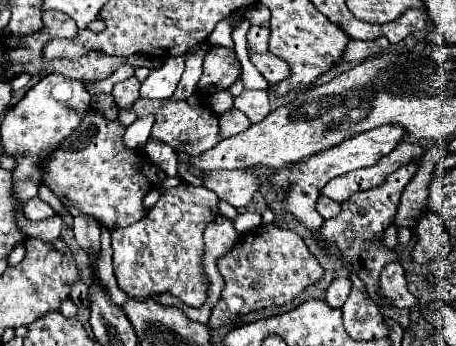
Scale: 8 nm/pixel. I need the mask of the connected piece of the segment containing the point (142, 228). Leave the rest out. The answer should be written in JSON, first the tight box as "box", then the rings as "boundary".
{"box":[112,182,218,306],"boundary":[[[180,182],[176,188],[162,192],[160,200],[140,222],[116,228],[112,232],[112,250],[118,286],[134,298],[170,292],[188,306],[202,306],[206,302],[208,288],[200,264],[200,256],[204,252],[202,232],[208,222],[218,216],[216,206],[218,198],[208,188]]]}

